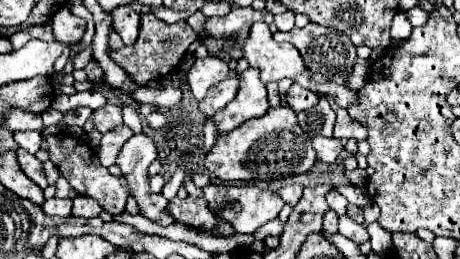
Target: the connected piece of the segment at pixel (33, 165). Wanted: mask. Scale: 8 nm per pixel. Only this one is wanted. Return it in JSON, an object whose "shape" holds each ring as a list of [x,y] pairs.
{"shape":[[[20,149],[20,151],[16,151],[16,155],[18,155],[18,163],[20,163],[20,167],[22,167],[22,171],[38,185],[38,187],[42,187],[42,189],[46,189],[48,187],[48,181],[46,181],[46,175],[44,175],[44,167],[42,167],[42,163],[32,155],[32,153],[28,153],[26,149]]]}

